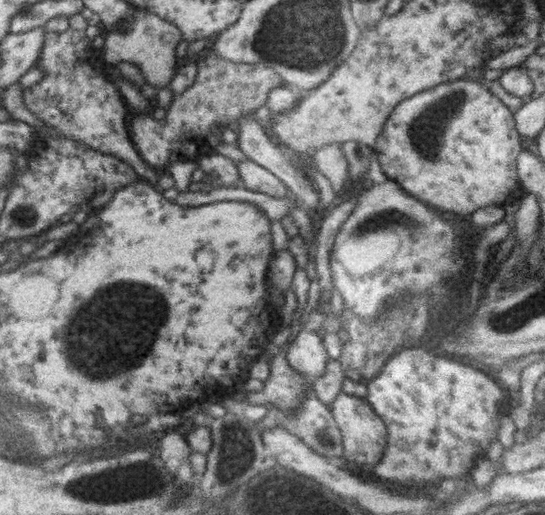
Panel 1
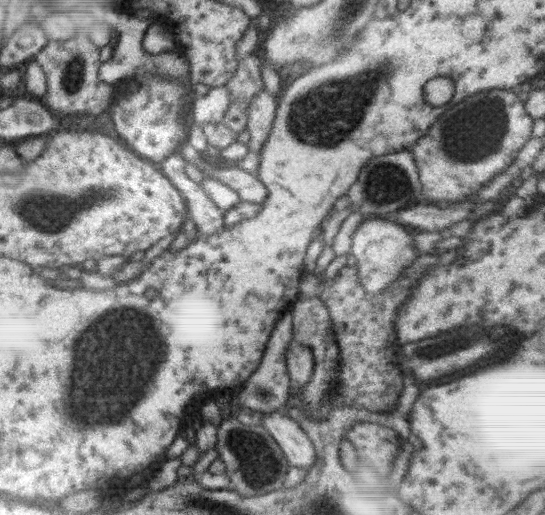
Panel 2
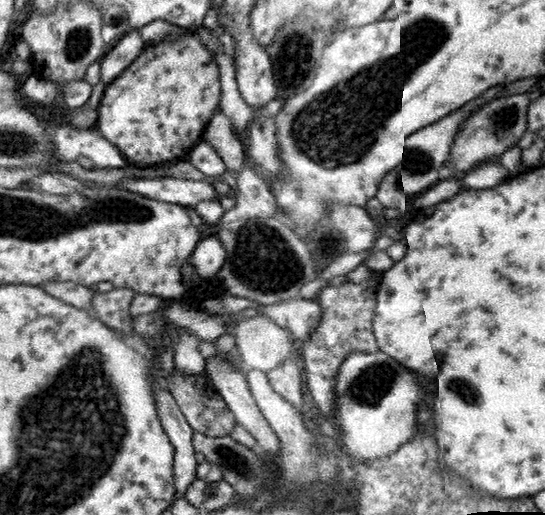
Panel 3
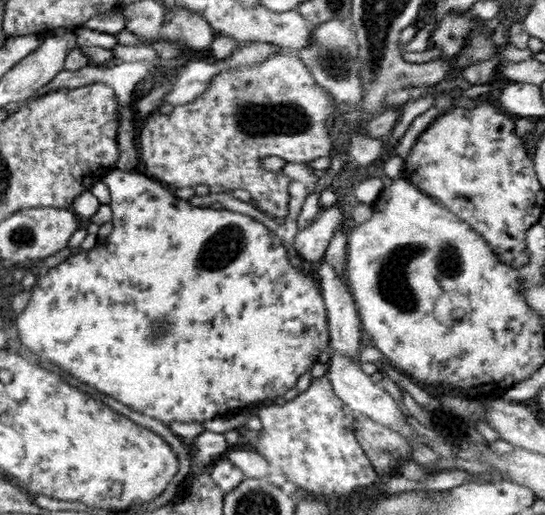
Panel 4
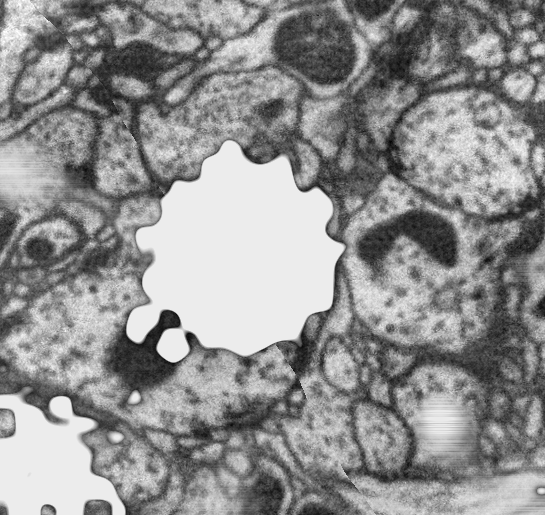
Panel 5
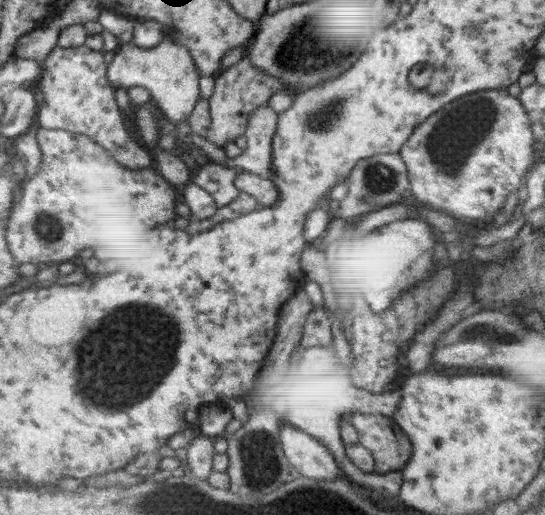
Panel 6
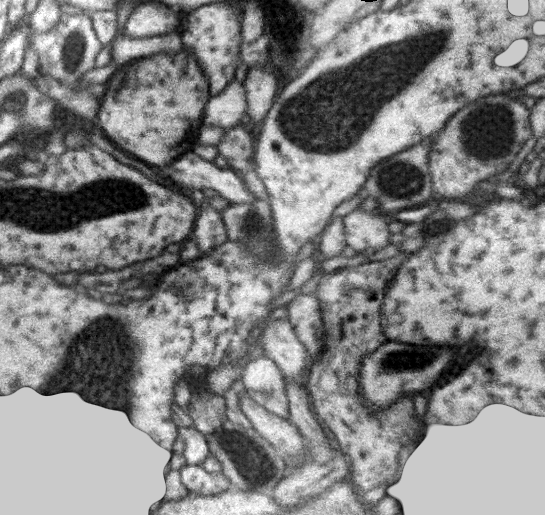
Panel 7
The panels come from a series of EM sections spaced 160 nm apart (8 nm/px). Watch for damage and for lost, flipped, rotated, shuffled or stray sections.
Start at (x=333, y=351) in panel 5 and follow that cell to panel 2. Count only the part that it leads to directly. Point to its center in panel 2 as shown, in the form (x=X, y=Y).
(x=300, y=359)

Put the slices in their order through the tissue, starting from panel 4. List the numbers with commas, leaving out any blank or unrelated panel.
4, 5, 1, 6, 2, 7, 3

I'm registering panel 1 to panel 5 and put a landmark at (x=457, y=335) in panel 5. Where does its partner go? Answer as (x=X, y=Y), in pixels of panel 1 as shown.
(x=439, y=332)

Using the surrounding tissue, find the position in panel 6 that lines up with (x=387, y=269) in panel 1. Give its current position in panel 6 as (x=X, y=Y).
(x=408, y=281)

